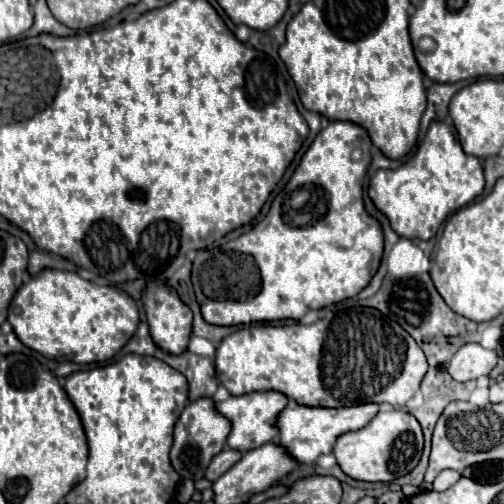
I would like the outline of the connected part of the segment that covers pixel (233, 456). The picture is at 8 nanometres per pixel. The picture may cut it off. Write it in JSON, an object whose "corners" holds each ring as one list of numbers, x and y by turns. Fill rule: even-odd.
{"corners":[[227,448,227,450,221,450,213,460,211,460,211,464,209,464,209,468,205,470,205,478,207,480,217,480,221,474,225,474,237,460,241,458,241,452,237,452,237,450,231,450,231,448]]}

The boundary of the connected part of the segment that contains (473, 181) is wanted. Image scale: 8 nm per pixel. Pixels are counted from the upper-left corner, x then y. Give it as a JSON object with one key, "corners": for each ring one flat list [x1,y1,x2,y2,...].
{"corners":[[433,120,415,156,397,170,377,170,369,184,369,198,389,218,391,228,403,238,429,240,443,220,473,202,485,188,483,164,465,154,451,124]]}

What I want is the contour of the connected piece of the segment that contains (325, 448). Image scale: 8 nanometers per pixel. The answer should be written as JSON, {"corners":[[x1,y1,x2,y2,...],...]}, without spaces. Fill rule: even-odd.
{"corners":[[359,404,359,406,349,406,349,408,287,406,277,416,279,446,283,446,287,456,291,456,299,466,311,466,317,462,321,454,331,454,331,448,339,434,367,426,369,420,377,414,377,410,379,410,377,404]]}

